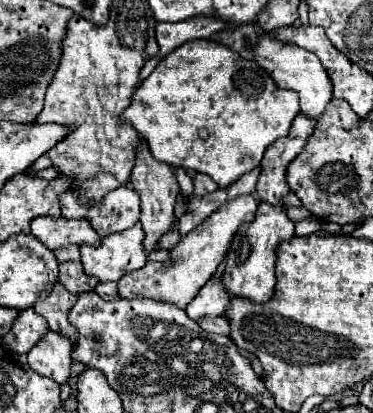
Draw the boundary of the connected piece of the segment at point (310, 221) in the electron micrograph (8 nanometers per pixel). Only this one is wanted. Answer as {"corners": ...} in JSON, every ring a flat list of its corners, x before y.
{"corners":[[310,217,295,223,295,234,299,237,305,237,318,231,320,228,320,222,315,217]]}

